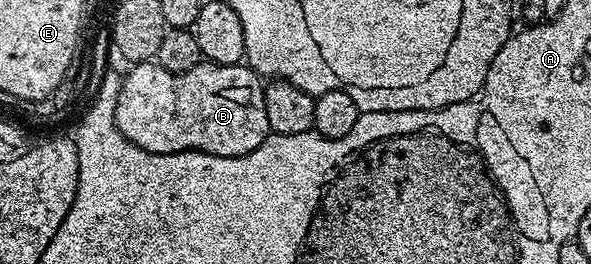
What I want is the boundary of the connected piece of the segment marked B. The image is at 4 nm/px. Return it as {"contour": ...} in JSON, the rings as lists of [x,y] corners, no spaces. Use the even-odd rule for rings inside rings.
{"contour":[[[202,60],[186,72],[171,74],[150,61],[137,62],[129,70],[116,94],[116,129],[146,152],[200,150],[215,158],[240,158],[254,152],[269,133],[262,86],[247,65],[219,66]]]}

